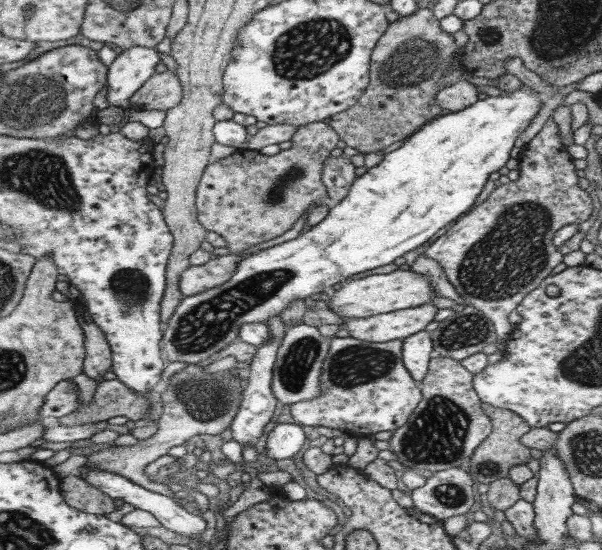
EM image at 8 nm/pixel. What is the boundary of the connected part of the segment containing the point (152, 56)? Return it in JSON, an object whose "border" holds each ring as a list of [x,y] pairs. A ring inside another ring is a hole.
{"border":[[[136,46],[124,50],[108,67],[106,84],[109,89],[107,100],[111,106],[127,109],[130,98],[138,92],[138,89],[144,85],[153,75],[156,75],[155,67],[161,63],[159,52],[146,46]]]}

